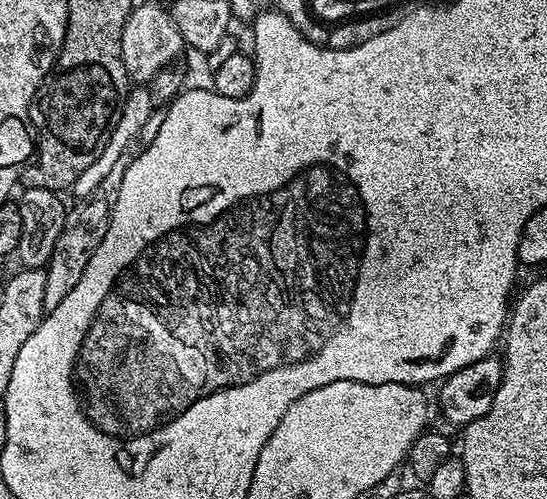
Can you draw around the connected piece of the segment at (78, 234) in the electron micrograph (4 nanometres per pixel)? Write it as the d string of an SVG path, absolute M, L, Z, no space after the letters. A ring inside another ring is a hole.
M162 112L152 113L149 123L145 123L145 127L141 127L141 131L135 139L126 145L125 151L121 151L117 163L113 163L109 175L105 175L101 187L97 187L95 194L86 199L76 200L74 202L76 205L72 204L68 208L61 239L57 239L57 247L53 247L53 255L45 266L47 274L45 275L44 310L55 309L57 303L61 303L61 299L65 299L65 295L69 295L69 291L73 291L73 287L77 287L81 275L85 275L85 267L89 263L89 259L93 259L93 251L97 251L97 247L101 247L101 243L105 239L105 231L111 222L111 206L115 196L119 193L121 179L125 179L125 171L129 167L129 163L133 163L133 159L137 159L141 155L141 151L145 151L149 147L149 143L153 143L153 139L157 139L157 131L162 122Z

